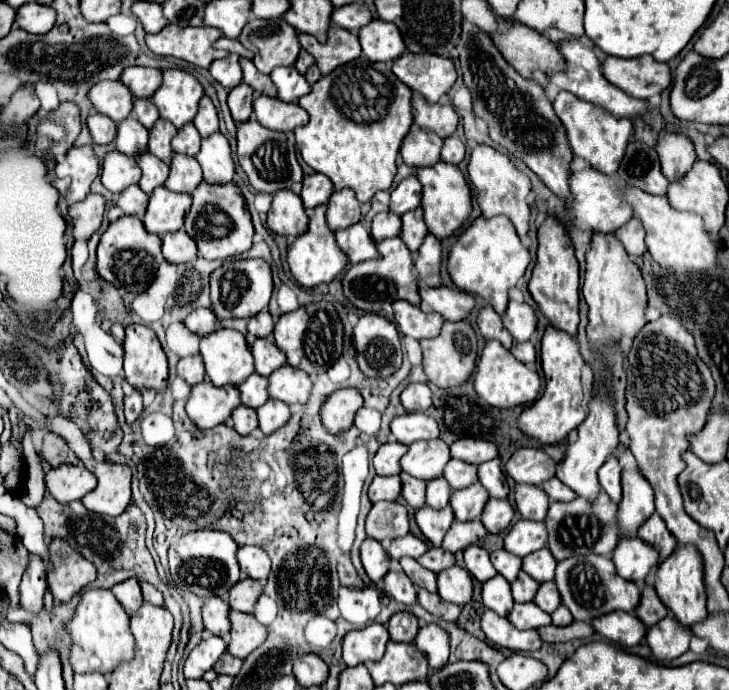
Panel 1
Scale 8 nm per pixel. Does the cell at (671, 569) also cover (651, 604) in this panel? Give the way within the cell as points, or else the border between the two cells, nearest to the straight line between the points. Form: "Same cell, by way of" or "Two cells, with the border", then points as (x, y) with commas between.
Two cells, with the border (654, 587), (655, 591), (657, 592), (657, 595), (659, 596), (659, 599), (661, 599), (663, 605), (665, 605), (666, 610), (670, 611), (670, 614)

